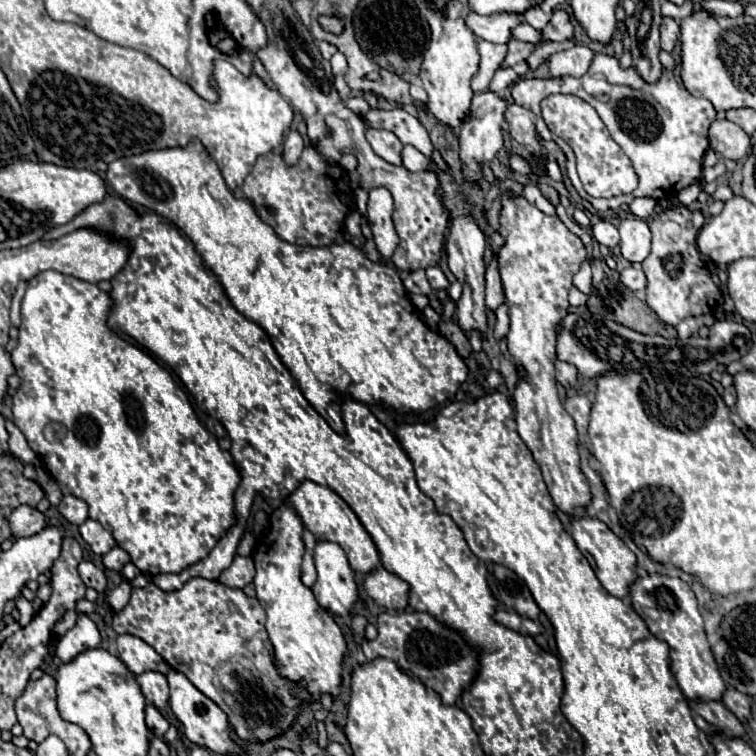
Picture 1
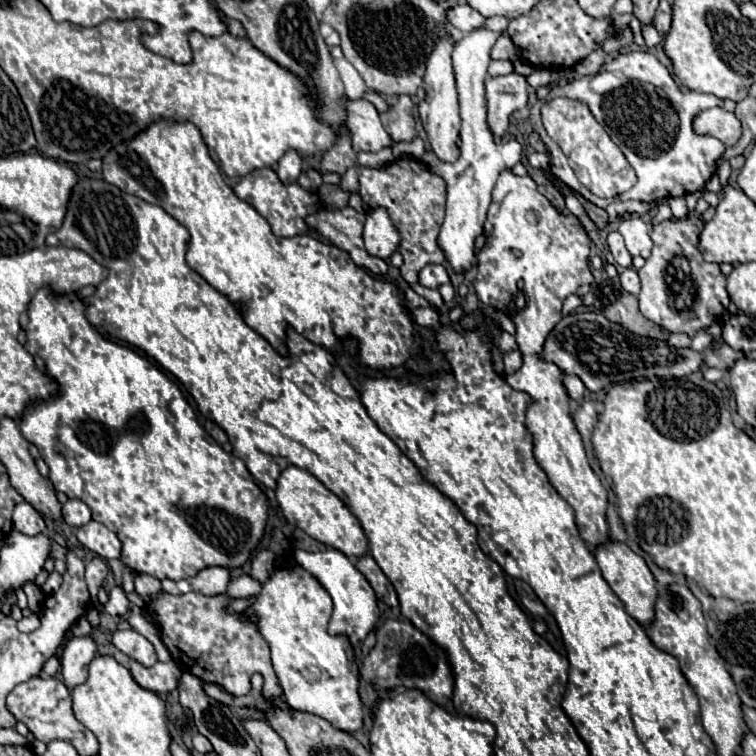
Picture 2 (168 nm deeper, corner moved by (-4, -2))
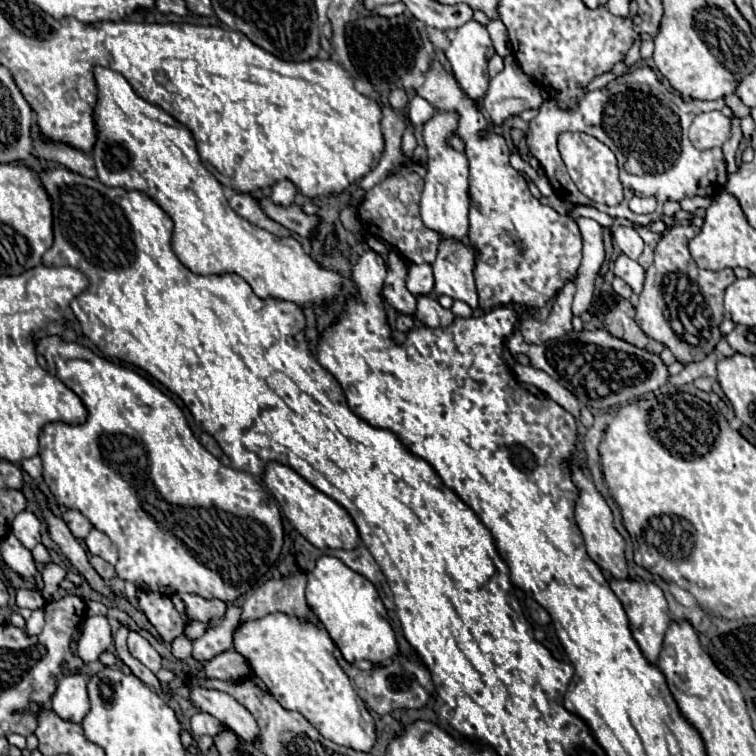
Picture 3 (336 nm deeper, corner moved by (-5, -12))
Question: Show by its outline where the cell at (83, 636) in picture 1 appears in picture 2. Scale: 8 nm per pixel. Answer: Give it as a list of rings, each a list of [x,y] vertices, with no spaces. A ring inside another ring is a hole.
[[[71,638],[67,640],[61,654],[61,674],[63,682],[69,690],[83,684],[87,680],[87,666],[95,656],[95,640],[93,638]]]

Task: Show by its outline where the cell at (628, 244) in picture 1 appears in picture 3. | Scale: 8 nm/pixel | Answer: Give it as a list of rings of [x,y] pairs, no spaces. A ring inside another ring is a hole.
[[[618,226],[614,228],[614,240],[618,244],[618,248],[632,260],[638,260],[644,248],[644,242],[640,238],[640,234],[632,228],[632,226]]]

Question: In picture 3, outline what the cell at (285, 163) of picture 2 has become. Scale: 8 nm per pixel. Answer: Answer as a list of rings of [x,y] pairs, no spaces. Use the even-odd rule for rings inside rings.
[[[280,180],[272,186],[272,202],[274,204],[292,204],[296,196],[296,186],[290,180]]]

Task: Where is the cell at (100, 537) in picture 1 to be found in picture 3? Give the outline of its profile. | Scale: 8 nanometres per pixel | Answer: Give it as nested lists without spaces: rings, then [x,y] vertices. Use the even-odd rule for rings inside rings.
[[[92,528],[84,542],[86,542],[88,552],[92,556],[100,556],[100,558],[104,558],[110,564],[116,564],[118,562],[118,550],[116,550],[116,546],[110,542],[110,538],[104,532]]]

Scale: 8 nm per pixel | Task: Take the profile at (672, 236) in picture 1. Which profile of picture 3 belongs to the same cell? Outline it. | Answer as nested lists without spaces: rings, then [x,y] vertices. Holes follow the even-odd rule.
[[[674,224],[662,234],[654,250],[654,262],[646,270],[644,288],[636,304],[636,324],[654,340],[662,342],[672,354],[690,364],[712,352],[720,340],[720,322],[724,320],[724,290],[736,280],[730,268],[710,272],[700,270],[688,252],[688,242],[700,232],[694,224]]]

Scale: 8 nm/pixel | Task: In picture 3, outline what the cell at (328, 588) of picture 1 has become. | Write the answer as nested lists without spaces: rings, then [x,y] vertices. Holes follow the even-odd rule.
[[[322,556],[316,562],[316,568],[310,570],[306,584],[306,600],[318,620],[326,626],[332,642],[340,648],[344,660],[370,660],[374,664],[386,664],[398,644],[392,632],[392,626],[386,618],[386,608],[376,592],[376,588],[364,576],[358,576],[354,570],[346,568],[334,556]]]

